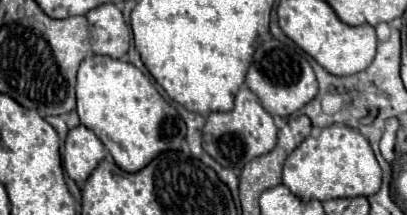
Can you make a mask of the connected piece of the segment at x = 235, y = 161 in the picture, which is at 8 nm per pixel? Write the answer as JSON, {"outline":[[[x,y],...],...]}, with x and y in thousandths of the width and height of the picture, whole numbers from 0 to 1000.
{"outline":[[[602,400],[577,447],[577,502],[568,521],[514,530],[509,567],[504,567],[504,595],[499,595],[499,688],[504,688],[504,707],[528,753],[538,753],[553,781],[568,781],[582,809],[627,726],[646,726],[646,716],[666,707],[676,688],[676,670],[681,670],[681,595],[671,577],[671,549],[651,521],[636,456]]]}

